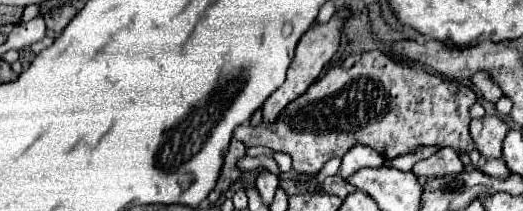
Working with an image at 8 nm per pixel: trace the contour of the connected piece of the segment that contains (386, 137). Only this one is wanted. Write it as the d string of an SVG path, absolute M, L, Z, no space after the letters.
M372 50L362 54L362 58L350 70L330 68L316 84L312 84L302 96L298 96L282 110L282 116L276 118L274 126L250 126L244 122L234 130L234 136L244 146L266 146L276 152L290 154L294 170L310 176L316 176L330 158L342 158L354 144L366 144L386 160L414 152L418 146L448 146L458 154L468 154L474 148L468 130L468 110L476 100L476 94L456 80L448 80L440 74L428 74L420 66L408 66L382 50Z

